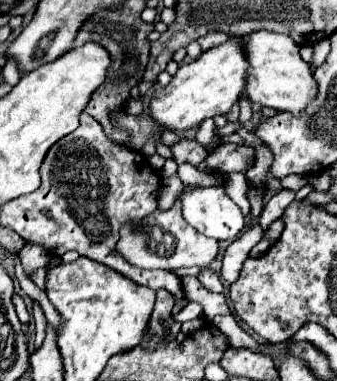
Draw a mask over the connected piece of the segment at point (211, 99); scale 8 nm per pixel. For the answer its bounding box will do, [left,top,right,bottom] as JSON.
[150,38,248,134]

